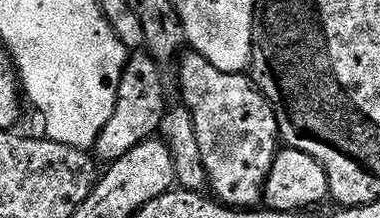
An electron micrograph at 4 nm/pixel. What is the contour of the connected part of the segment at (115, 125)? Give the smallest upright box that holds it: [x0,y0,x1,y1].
[93,56,165,164]

